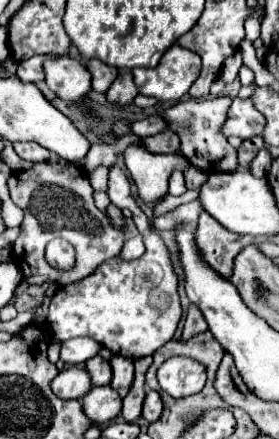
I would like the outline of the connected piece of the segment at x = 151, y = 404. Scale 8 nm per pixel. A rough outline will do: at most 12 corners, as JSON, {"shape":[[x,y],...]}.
{"shape":[[150,390],[144,400],[142,418],[154,422],[160,418],[160,394]]}

